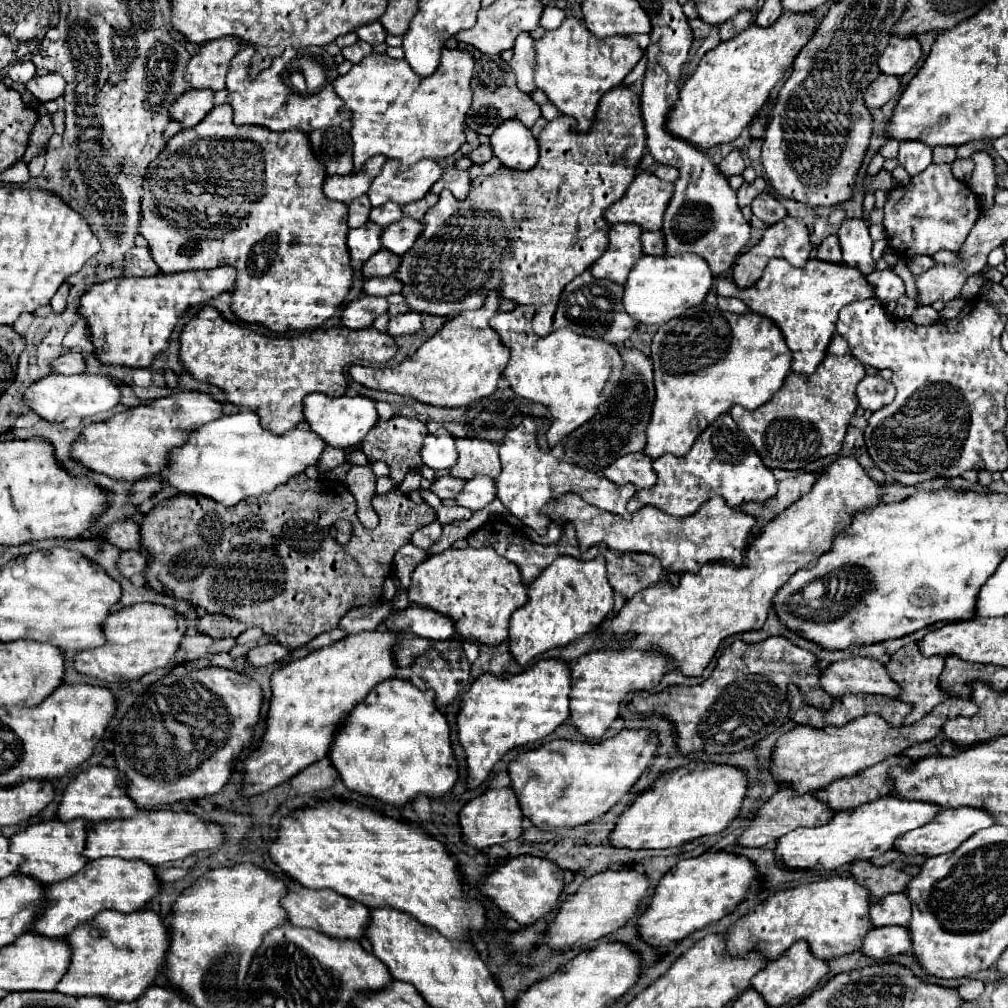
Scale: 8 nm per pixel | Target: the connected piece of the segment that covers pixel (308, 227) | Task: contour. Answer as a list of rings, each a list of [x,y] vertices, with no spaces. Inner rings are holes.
[[[225,103],[225,105],[217,105],[217,107],[213,107],[211,109],[211,113],[199,123],[199,125],[195,125],[193,129],[183,129],[183,131],[179,131],[177,135],[173,135],[169,141],[167,141],[167,145],[165,145],[165,149],[163,149],[163,153],[149,165],[149,171],[147,171],[149,175],[145,177],[147,181],[145,181],[145,193],[143,195],[147,195],[147,199],[151,199],[151,201],[147,201],[145,205],[143,205],[143,209],[141,209],[141,227],[139,227],[139,233],[141,233],[141,237],[145,237],[147,239],[147,243],[149,243],[149,251],[151,251],[151,257],[153,257],[153,261],[155,261],[155,265],[159,267],[159,271],[161,273],[179,273],[179,271],[189,271],[189,269],[215,269],[215,267],[221,267],[221,265],[231,265],[231,267],[235,267],[237,269],[237,283],[235,283],[235,287],[233,287],[233,299],[231,299],[231,311],[235,313],[235,317],[239,319],[239,321],[245,321],[245,323],[257,323],[257,325],[263,325],[263,327],[267,327],[269,331],[275,331],[275,333],[283,333],[283,331],[307,331],[307,329],[313,329],[313,327],[319,327],[319,325],[323,325],[339,307],[341,307],[341,303],[343,303],[343,299],[345,299],[345,295],[349,293],[349,287],[351,287],[351,277],[353,277],[353,271],[351,271],[351,259],[349,259],[349,249],[347,249],[347,245],[345,245],[345,237],[347,237],[347,227],[345,227],[345,209],[347,209],[347,205],[343,205],[343,203],[339,203],[339,201],[331,201],[331,199],[327,199],[323,193],[321,193],[321,185],[323,185],[323,181],[325,181],[325,169],[321,169],[321,163],[313,157],[313,153],[309,153],[309,141],[307,141],[307,135],[305,133],[297,133],[297,129],[293,129],[293,131],[285,131],[285,133],[269,133],[269,129],[261,129],[261,127],[237,127],[237,125],[233,125],[233,109],[229,109],[229,103]],[[171,167],[171,183],[173,185],[181,185],[181,183],[175,183],[175,181],[191,181],[191,183],[201,183],[201,185],[205,185],[205,187],[209,187],[209,189],[205,189],[205,193],[209,191],[211,195],[217,195],[219,199],[227,199],[227,201],[243,201],[243,221],[235,221],[235,225],[233,225],[233,229],[229,231],[229,235],[225,235],[223,239],[193,239],[193,237],[185,237],[185,233],[181,233],[181,229],[173,229],[173,225],[169,225],[169,221],[165,221],[165,219],[161,219],[159,217],[159,213],[157,213],[157,205],[155,205],[155,209],[151,209],[151,205],[153,205],[153,199],[151,199],[151,191],[149,191],[149,187],[155,187],[155,185],[159,185],[161,181],[159,181],[159,169],[169,169]]]

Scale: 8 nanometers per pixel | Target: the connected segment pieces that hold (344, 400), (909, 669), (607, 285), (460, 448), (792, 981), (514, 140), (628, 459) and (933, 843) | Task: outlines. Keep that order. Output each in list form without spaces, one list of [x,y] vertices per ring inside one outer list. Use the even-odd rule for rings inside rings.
[[[311,393],[303,399],[303,417],[309,429],[317,437],[321,437],[327,445],[339,447],[339,449],[349,449],[361,443],[365,433],[369,433],[369,429],[373,429],[373,425],[379,421],[375,411],[375,401],[361,395],[355,395],[355,397],[343,395],[333,399],[333,397],[325,397],[323,393]]]
[[[911,643],[911,645],[905,645],[903,649],[899,649],[885,665],[889,677],[901,687],[901,693],[897,695],[897,699],[913,705],[913,711],[903,719],[903,725],[913,725],[915,721],[925,717],[933,707],[937,707],[939,703],[943,703],[947,699],[947,693],[941,691],[937,685],[943,661],[945,661],[945,657],[921,657],[917,643]]]
[[[589,271],[565,285],[553,319],[553,329],[559,327],[569,327],[577,335],[603,339],[611,345],[621,345],[635,333],[635,321],[625,313],[625,309],[621,309],[621,285],[611,281],[597,281]]]
[[[457,439],[457,463],[451,467],[451,475],[457,479],[471,479],[475,475],[487,475],[491,479],[501,473],[497,457],[497,445],[481,439]]]
[[[797,941],[781,957],[777,957],[775,961],[769,961],[767,967],[761,969],[751,979],[751,989],[761,993],[763,1001],[769,1007],[781,1007],[781,1005],[789,1003],[791,999],[797,999],[797,997],[803,997],[803,995],[809,995],[811,991],[815,991],[819,981],[827,975],[827,971],[829,971],[827,963],[821,959],[815,959],[805,941]]]
[[[517,119],[505,121],[493,131],[491,147],[493,155],[501,161],[503,167],[527,171],[537,163],[539,149],[533,133]]]
[[[629,453],[619,457],[609,467],[603,469],[603,475],[613,481],[615,485],[635,485],[637,491],[649,489],[655,485],[657,475],[653,475],[653,459],[645,457],[643,453]]]
[[[959,807],[959,809],[941,809],[937,813],[937,817],[933,817],[933,821],[929,821],[927,825],[921,825],[917,829],[911,829],[909,833],[903,833],[901,837],[895,839],[893,849],[913,857],[913,855],[925,855],[925,857],[933,857],[933,855],[941,855],[941,853],[951,853],[953,849],[957,849],[965,839],[969,839],[977,829],[989,827],[993,825],[993,817],[989,817],[985,811],[981,809],[973,809],[973,807]]]

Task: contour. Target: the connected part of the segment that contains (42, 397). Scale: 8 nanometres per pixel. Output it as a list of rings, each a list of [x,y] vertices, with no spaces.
[[[49,373],[47,377],[35,381],[25,393],[23,399],[25,403],[45,421],[63,421],[69,415],[79,415],[79,417],[91,417],[97,413],[111,411],[119,403],[119,383],[107,375],[69,375],[61,377],[57,373]]]

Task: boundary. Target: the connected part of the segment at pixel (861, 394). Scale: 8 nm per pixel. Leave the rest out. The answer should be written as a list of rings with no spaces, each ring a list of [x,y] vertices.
[[[867,375],[857,385],[857,399],[863,409],[879,411],[881,407],[889,405],[895,397],[895,387],[891,381],[885,381],[879,375]]]

